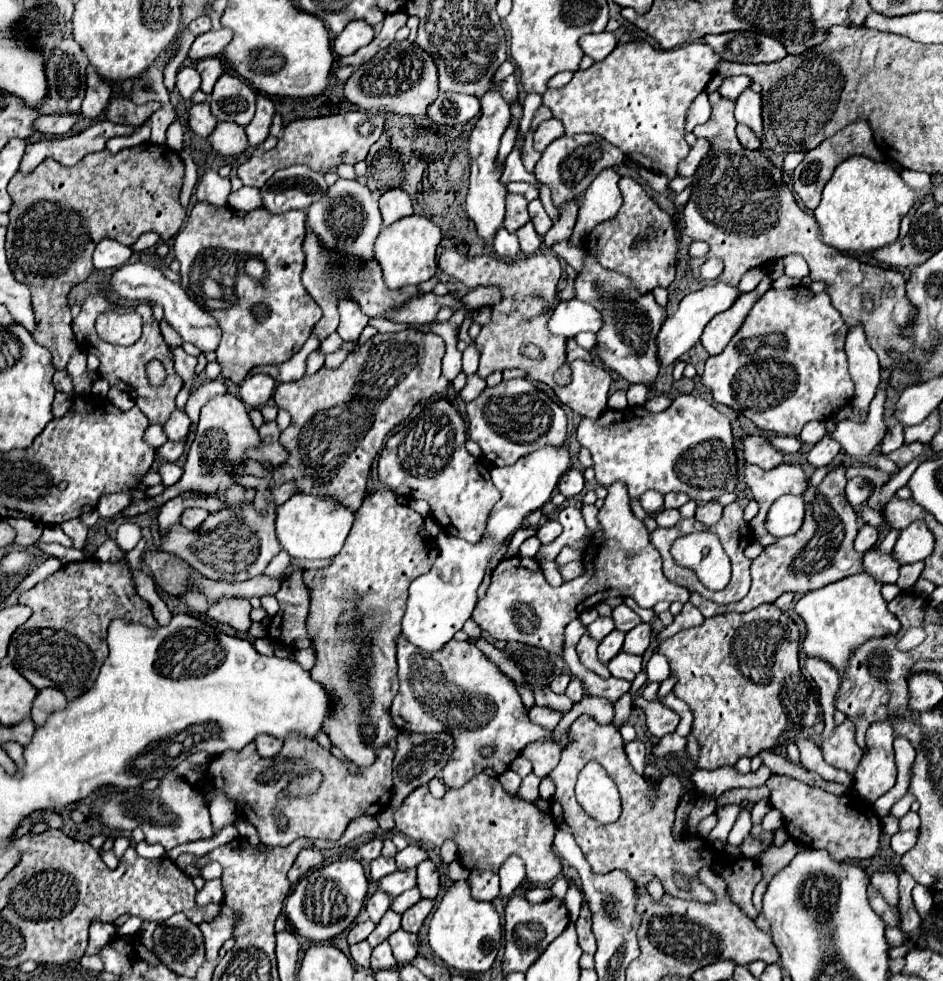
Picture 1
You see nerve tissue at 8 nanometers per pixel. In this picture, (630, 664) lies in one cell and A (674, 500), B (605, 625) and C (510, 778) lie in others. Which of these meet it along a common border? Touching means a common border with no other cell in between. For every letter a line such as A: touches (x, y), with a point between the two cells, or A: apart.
A: apart
B: apart
C: apart

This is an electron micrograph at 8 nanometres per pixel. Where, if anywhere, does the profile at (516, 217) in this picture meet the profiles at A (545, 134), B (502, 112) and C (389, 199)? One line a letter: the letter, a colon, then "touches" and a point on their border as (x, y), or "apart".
A: apart
B: touches (504, 209)
C: apart

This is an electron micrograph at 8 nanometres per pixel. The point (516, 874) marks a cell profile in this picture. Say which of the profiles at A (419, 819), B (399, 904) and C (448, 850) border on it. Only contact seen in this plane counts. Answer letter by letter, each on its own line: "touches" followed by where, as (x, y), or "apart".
A: touches (520, 858)
B: apart
C: apart

